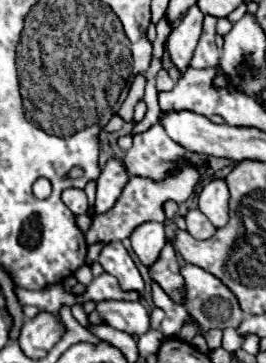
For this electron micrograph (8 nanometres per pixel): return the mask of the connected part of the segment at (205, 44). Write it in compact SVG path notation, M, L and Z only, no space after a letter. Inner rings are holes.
M205 17L203 21L203 35L197 43L197 49L193 53L193 61L189 63L195 69L207 69L207 67L215 67L217 61L221 59L221 53L215 45L215 37L217 37L217 17Z

